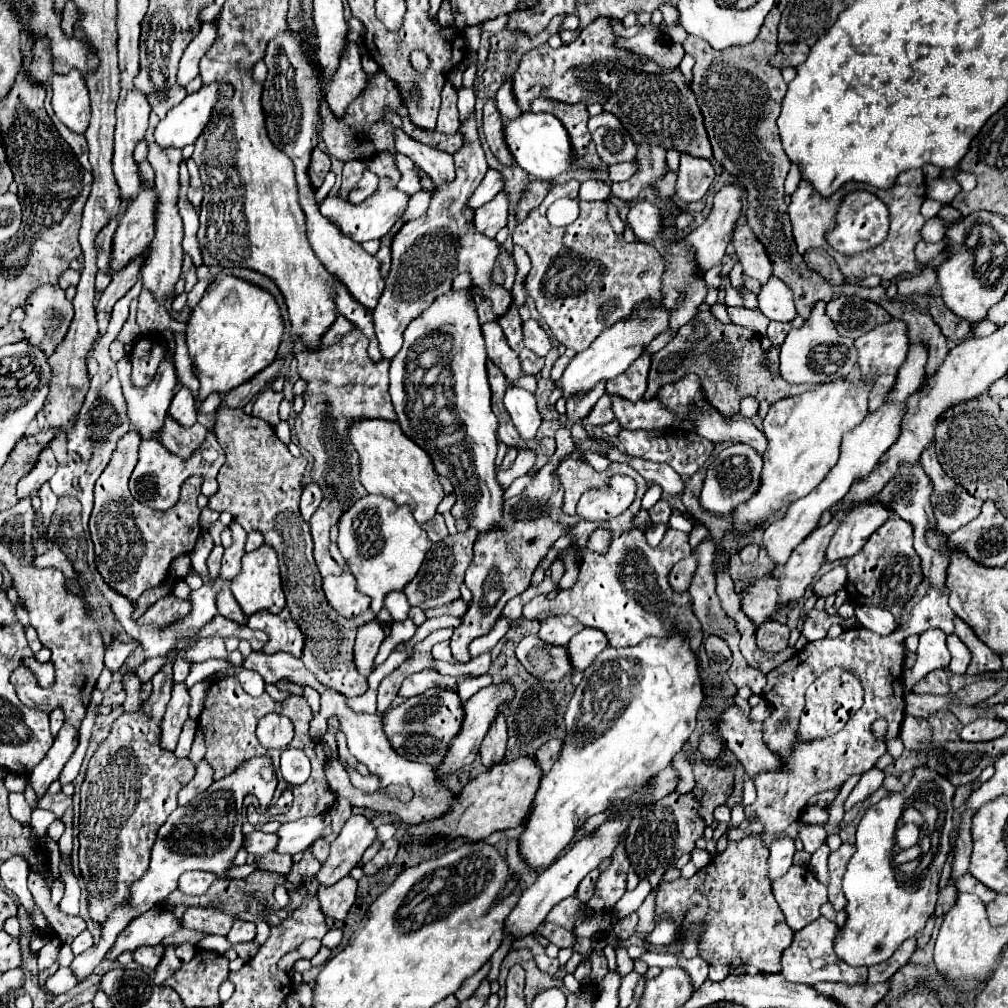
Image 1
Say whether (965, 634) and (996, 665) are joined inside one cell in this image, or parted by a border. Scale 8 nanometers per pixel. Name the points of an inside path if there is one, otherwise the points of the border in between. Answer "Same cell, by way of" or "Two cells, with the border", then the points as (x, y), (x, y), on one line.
Same cell, by way of (994, 661)

